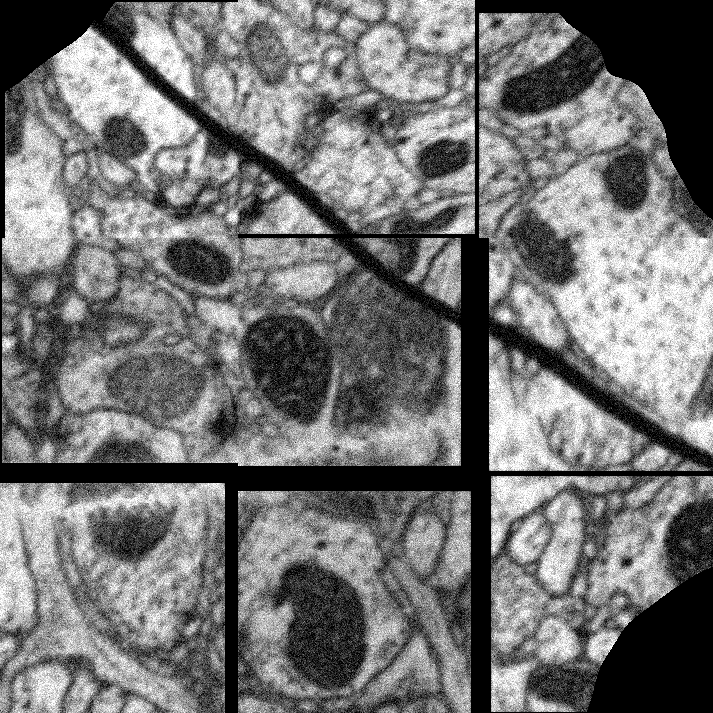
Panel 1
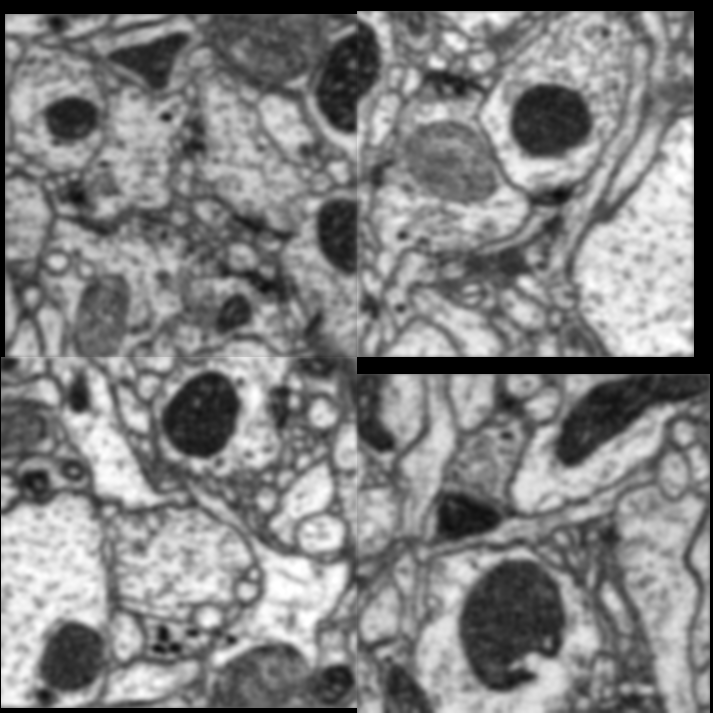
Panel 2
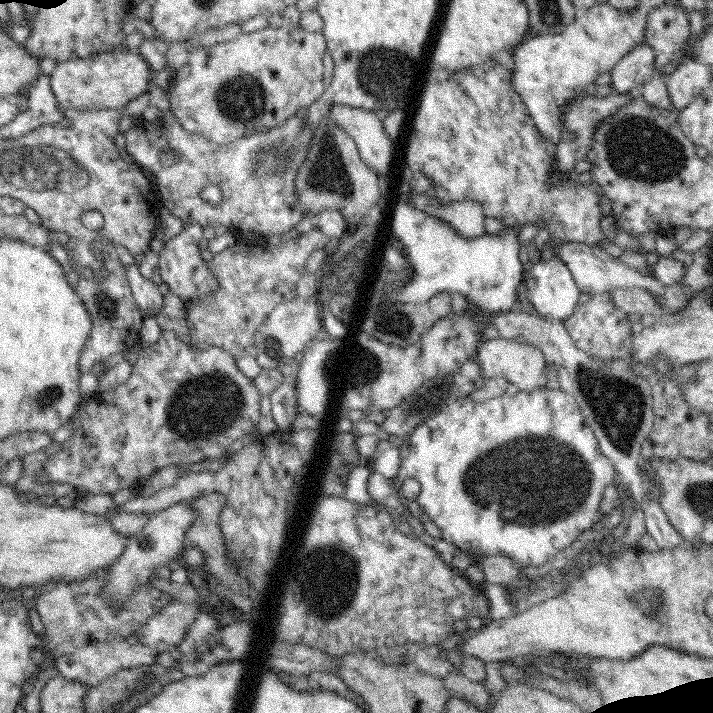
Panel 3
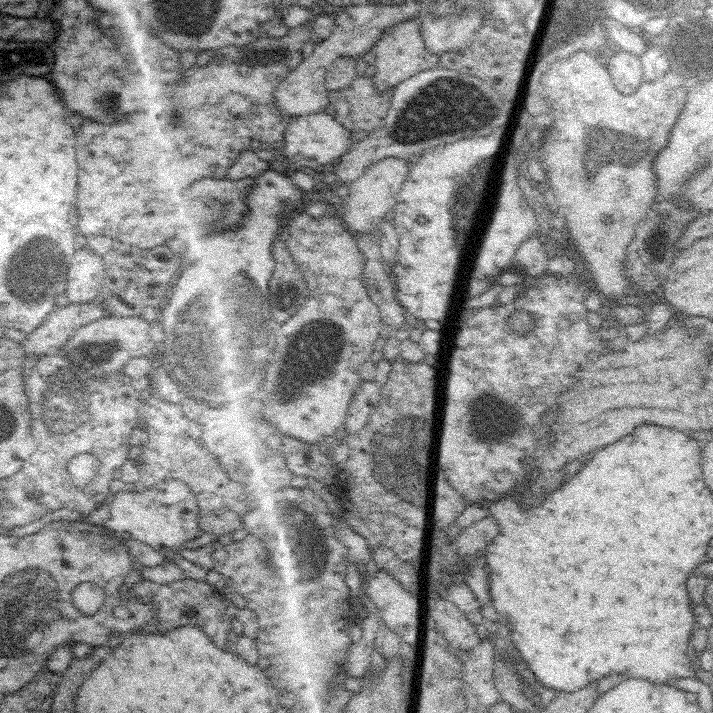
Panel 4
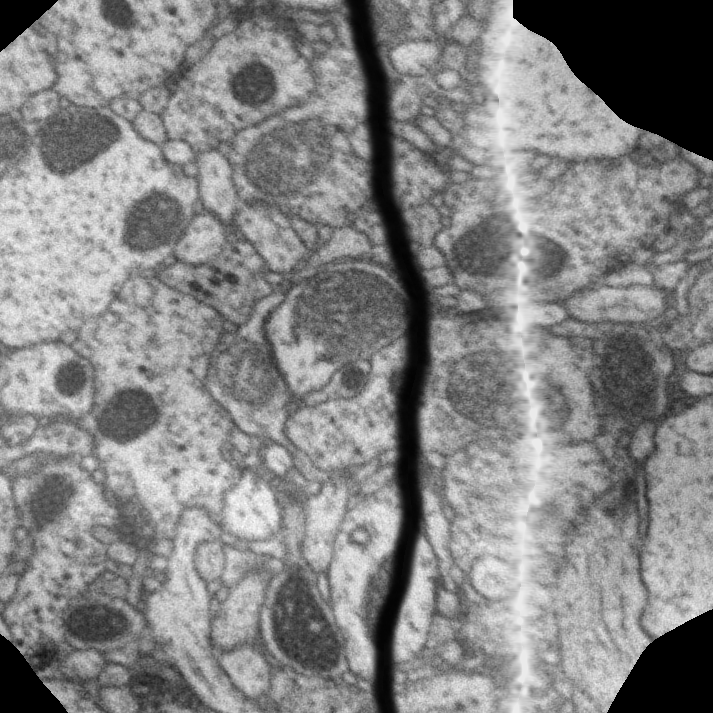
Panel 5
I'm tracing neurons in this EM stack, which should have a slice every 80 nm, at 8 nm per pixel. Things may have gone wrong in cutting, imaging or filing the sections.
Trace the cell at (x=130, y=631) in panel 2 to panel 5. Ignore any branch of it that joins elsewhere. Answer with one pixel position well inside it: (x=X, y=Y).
(x=206, y=234)

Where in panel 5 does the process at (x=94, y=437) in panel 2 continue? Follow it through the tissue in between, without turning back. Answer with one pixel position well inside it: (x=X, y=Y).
(x=50, y=379)

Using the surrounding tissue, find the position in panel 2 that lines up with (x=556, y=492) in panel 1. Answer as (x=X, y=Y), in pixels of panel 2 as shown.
(x=273, y=548)

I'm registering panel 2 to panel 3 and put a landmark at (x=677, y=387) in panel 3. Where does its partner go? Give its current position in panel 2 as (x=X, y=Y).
(x=450, y=450)

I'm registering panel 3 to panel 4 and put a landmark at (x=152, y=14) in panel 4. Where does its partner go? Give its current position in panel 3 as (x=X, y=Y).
(x=621, y=124)

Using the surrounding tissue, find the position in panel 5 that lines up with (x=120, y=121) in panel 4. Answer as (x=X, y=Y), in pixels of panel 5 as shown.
(x=88, y=375)

